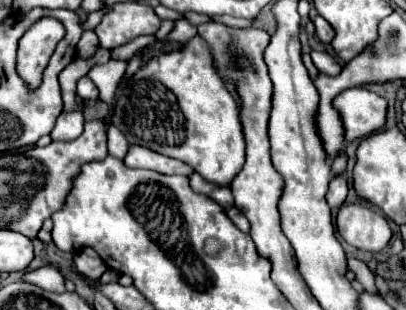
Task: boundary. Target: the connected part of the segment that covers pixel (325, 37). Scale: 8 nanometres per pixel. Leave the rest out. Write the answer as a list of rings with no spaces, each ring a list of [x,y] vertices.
[[[316,16],[314,18],[314,24],[316,24],[316,36],[320,38],[320,42],[330,44],[332,38],[334,38],[334,28],[322,16]]]

